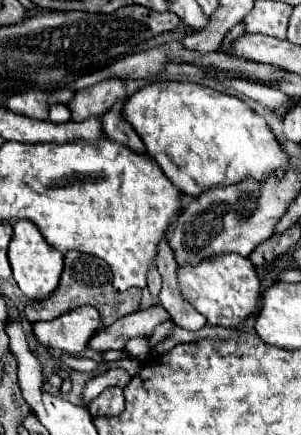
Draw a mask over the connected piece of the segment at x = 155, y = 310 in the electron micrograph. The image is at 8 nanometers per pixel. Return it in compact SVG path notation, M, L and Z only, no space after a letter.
M151 306L147 310L139 310L135 314L127 314L113 322L111 326L103 326L95 332L89 342L91 350L121 350L129 338L135 336L151 336L153 328L161 322L167 322L167 312L161 306Z

